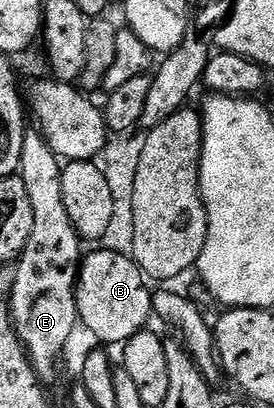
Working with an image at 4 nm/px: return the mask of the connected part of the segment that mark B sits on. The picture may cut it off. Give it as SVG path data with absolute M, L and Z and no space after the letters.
M99 249L86 256L79 264L79 280L75 283L75 300L79 310L79 323L87 326L91 335L103 343L128 343L137 332L144 330L153 319L151 310L152 288L143 271L132 256Z

